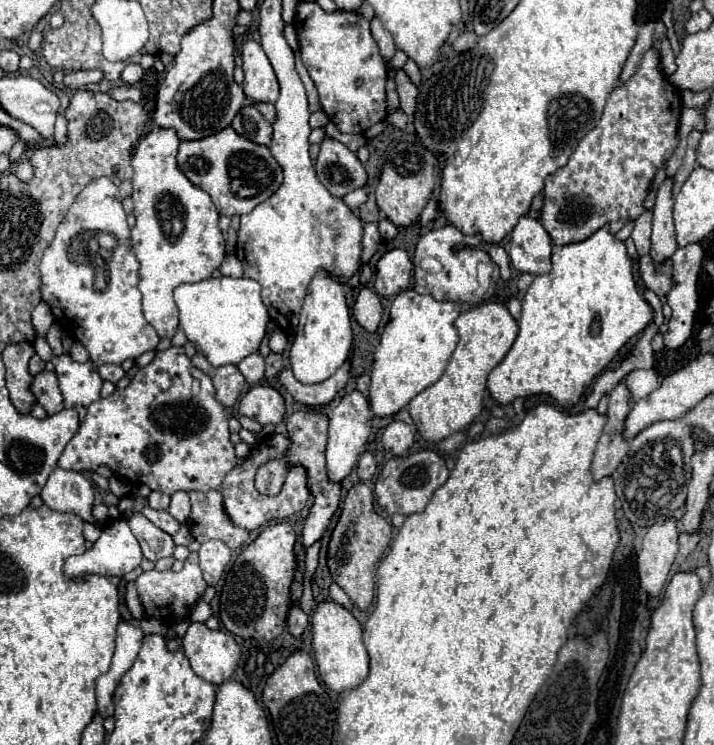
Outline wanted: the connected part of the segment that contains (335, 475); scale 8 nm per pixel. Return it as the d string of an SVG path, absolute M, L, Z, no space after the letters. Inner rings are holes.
M352 391L340 399L336 409L332 411L330 417L330 427L328 427L328 445L326 445L326 467L328 467L328 479L332 483L340 483L350 471L354 469L360 453L368 445L368 437L372 431L370 423L370 407L368 401L360 391Z

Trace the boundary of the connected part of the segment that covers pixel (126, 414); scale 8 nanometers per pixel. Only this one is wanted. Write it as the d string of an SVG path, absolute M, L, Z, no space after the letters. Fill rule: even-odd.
M168 347L166 351L156 351L152 363L148 363L146 367L142 367L134 379L130 381L130 385L126 389L116 389L110 397L106 399L100 399L100 401L94 401L90 407L88 407L88 413L86 413L86 419L84 423L80 425L78 433L70 439L70 443L66 445L62 457L58 459L58 467L60 469L68 469L68 471L96 471L100 465L108 465L118 477L124 477L128 481L138 481L138 483L144 483L148 485L152 491L160 491L160 493L166 493L166 495L172 495L176 491L212 491L212 489L218 489L222 479L226 477L226 473L236 465L236 453L234 453L234 445L230 441L230 431L228 431L228 413L224 411L224 407L216 401L216 391L214 391L214 385L210 381L210 377L206 373L202 373L200 369L196 369L190 359L186 357L184 349L182 347Z

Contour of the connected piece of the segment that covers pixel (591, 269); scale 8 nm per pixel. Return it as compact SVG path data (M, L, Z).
M608 225L598 229L584 241L568 243L552 253L552 269L546 275L534 277L522 301L520 331L490 377L488 391L498 403L512 403L514 397L524 397L528 393L550 393L562 407L576 405L592 379L610 363L620 347L634 335L638 335L652 321L652 307L636 291L632 261L626 253L624 241L616 239Z

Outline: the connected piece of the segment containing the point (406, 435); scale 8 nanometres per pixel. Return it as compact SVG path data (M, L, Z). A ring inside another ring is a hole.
M392 421L382 433L382 445L392 455L407 455L414 443L414 428L404 421Z

